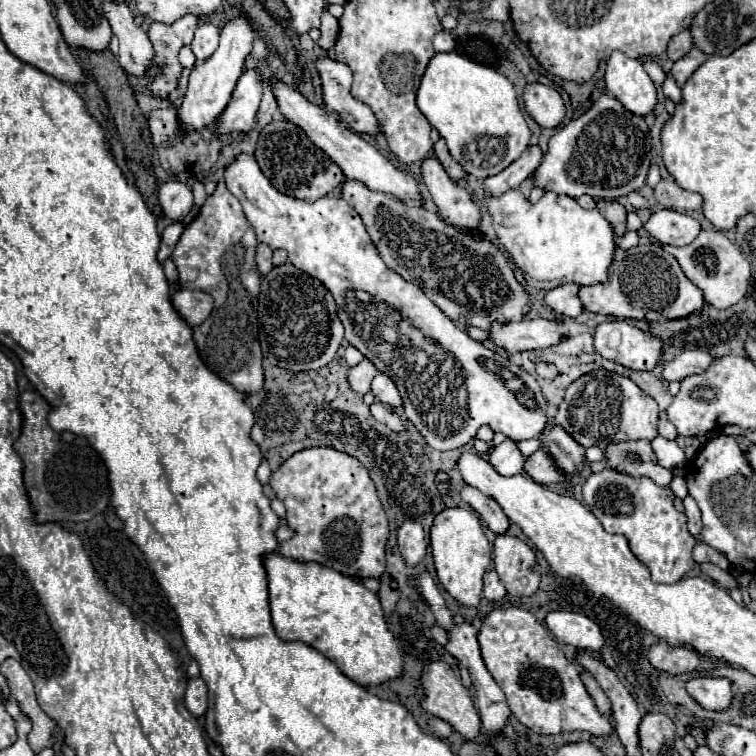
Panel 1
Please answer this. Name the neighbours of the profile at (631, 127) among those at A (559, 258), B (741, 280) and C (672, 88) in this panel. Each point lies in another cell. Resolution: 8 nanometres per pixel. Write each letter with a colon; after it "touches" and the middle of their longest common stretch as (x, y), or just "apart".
A: touches (562, 194)
B: apart
C: apart

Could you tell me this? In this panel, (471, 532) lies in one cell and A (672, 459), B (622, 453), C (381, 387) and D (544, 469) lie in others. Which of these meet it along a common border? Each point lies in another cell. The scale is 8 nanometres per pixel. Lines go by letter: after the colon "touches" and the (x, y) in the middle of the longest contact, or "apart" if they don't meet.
A: apart
B: apart
C: apart
D: apart

